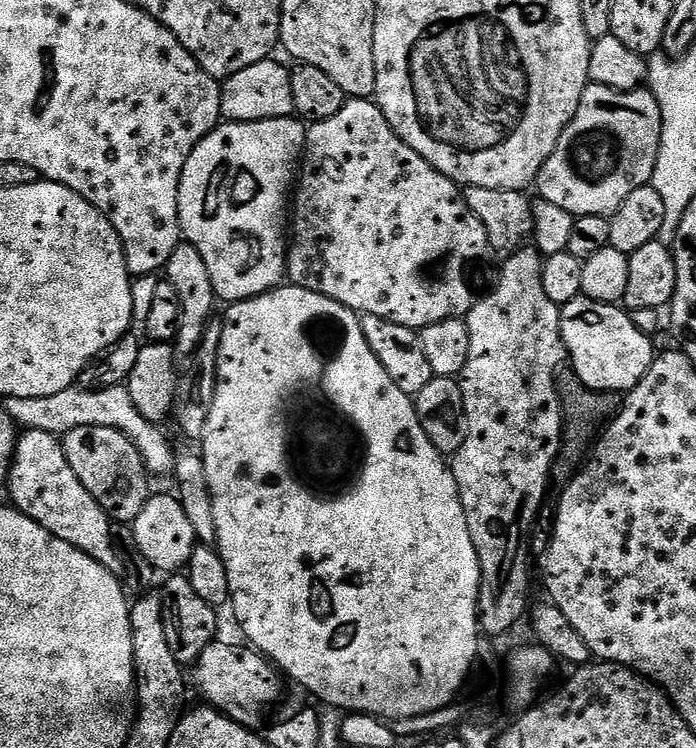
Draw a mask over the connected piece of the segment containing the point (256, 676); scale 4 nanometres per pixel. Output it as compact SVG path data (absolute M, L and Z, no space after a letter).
M220 643L208 644L196 659L196 688L208 699L205 701L211 707L230 716L243 728L259 729L264 715L271 710L272 704L280 700L281 677L274 671L273 665L251 647L235 648L232 644Z

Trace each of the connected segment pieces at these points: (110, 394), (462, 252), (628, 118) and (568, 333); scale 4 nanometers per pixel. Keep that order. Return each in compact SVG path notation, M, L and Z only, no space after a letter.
M73 386L62 390L62 394L54 394L46 398L7 398L8 413L21 429L67 430L76 426L106 426L126 434L134 442L134 446L142 454L144 466L153 477L171 477L176 470L176 452L172 444L164 437L164 428L159 424L151 424L142 414L138 414L138 406L134 406L127 387L98 388Z
M368 98L345 99L342 110L325 120L315 121L307 129L302 149L302 163L298 168L298 183L294 188L294 208L296 213L290 216L290 243L286 257L286 276L297 288L314 290L342 306L352 309L364 316L377 316L407 328L422 329L434 322L467 317L473 308L490 288L488 275L492 272L494 253L488 244L486 226L468 209L468 202L461 185L455 184L446 174L442 174L422 154L410 150L402 138L386 122L382 110Z
M589 83L588 89L582 94L582 102L578 106L574 118L568 123L566 130L562 130L562 138L558 138L558 146L554 146L554 154L550 154L550 158L546 158L546 162L542 166L538 177L539 199L546 202L554 202L554 206L562 206L562 210L566 210L574 218L578 216L611 217L612 213L622 206L622 202L626 202L626 198L630 198L630 194L634 194L634 190L651 185L654 166L658 162L658 150L660 149L661 142L662 110L658 106L656 95L651 90L623 92L622 90L607 88L601 84Z
M581 294L560 309L560 333L570 366L586 386L627 394L652 365L652 340L635 326L629 313L614 304L594 302Z

